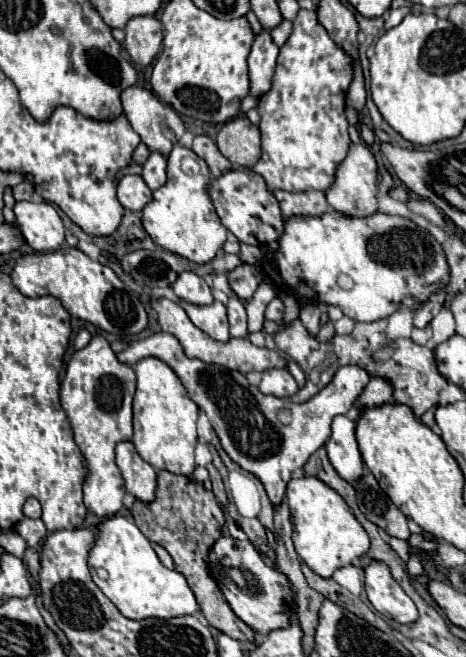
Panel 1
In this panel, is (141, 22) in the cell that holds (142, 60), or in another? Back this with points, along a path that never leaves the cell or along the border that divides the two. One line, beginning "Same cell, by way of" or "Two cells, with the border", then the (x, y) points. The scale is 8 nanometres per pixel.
Same cell, by way of (150, 40)

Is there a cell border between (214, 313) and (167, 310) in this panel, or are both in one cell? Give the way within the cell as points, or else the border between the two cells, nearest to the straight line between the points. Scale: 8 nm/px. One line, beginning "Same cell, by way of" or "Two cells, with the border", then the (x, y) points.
Two cells, with the border (179, 301), (187, 316), (189, 316), (189, 320), (199, 330), (205, 332), (207, 336), (222, 343), (229, 342), (232, 337)

